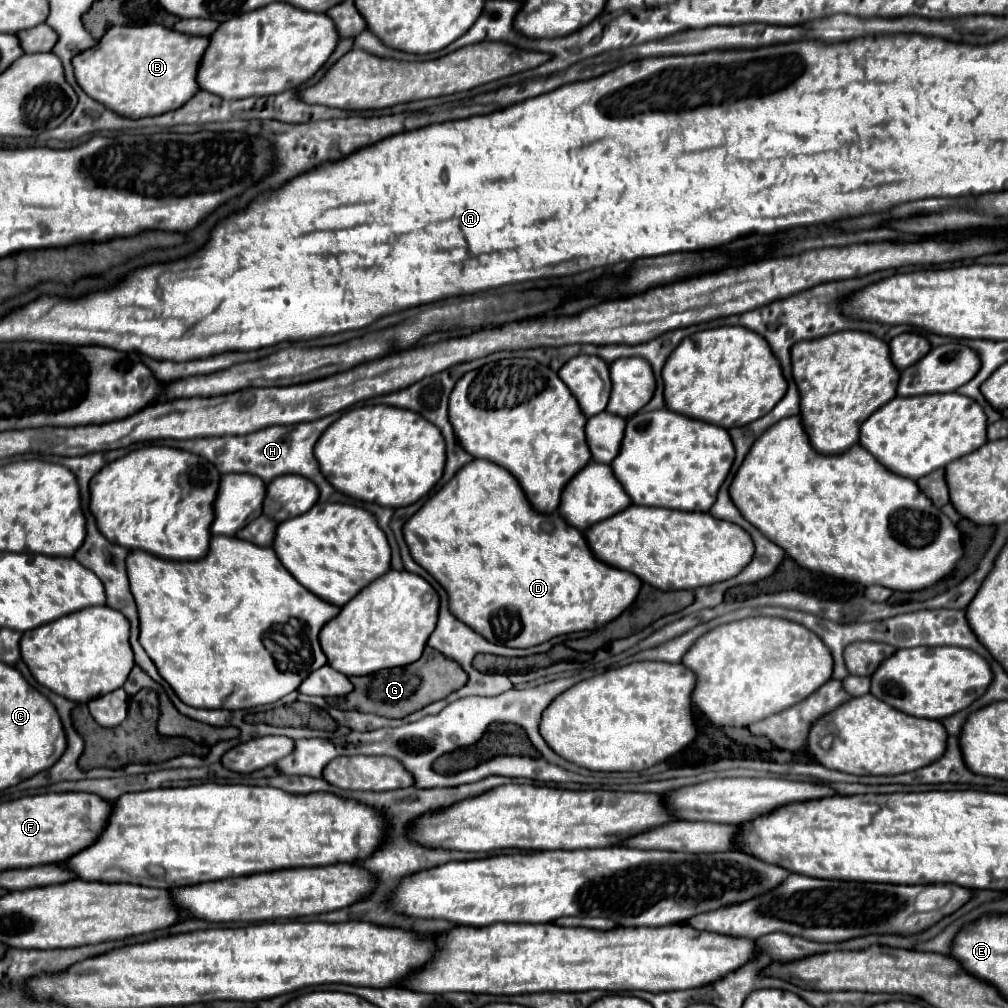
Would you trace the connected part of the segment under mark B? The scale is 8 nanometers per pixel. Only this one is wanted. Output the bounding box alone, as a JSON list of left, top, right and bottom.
[74,24,210,118]

